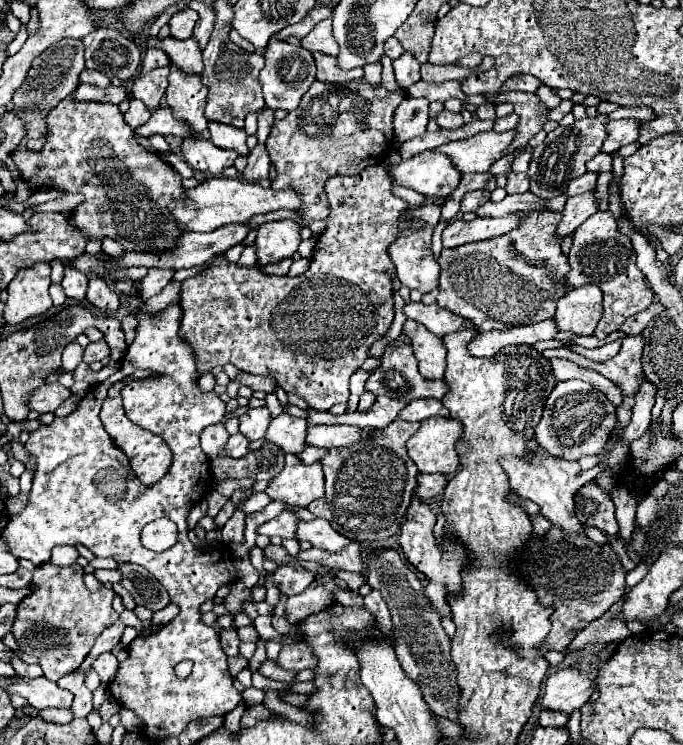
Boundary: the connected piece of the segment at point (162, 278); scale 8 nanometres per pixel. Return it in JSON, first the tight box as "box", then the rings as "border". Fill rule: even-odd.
{"box":[138,268,174,302],"border":[[[150,268],[146,278],[142,278],[138,282],[138,294],[142,298],[142,302],[146,302],[148,298],[160,294],[164,290],[164,286],[172,280],[174,276],[174,270],[164,270],[164,268]]]}

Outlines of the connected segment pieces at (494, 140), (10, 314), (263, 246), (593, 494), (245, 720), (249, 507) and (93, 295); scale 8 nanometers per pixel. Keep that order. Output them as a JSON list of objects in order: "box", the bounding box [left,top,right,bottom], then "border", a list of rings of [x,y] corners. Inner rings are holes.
[{"box":[438,130,516,172],"border":[[[516,130],[508,132],[480,132],[478,136],[458,140],[458,142],[448,142],[438,148],[438,152],[444,152],[452,158],[454,166],[462,172],[488,172],[492,164],[502,158],[504,150],[510,146],[514,140]]]},{"box":[4,262,52,324],"border":[[[38,262],[18,272],[18,276],[8,286],[8,302],[4,308],[6,322],[20,324],[30,316],[46,312],[52,306],[48,286],[50,286],[48,262]]]},{"box":[254,220,300,266],"border":[[[292,220],[260,224],[254,244],[258,250],[258,264],[262,266],[292,258],[300,244],[300,226]]]},{"box":[574,484,618,536],"border":[[[586,484],[574,496],[576,516],[584,526],[594,526],[606,536],[618,534],[618,522],[614,516],[614,504],[610,496],[596,484]]]},{"box":[241,704,271,728],"border":[[[262,704],[247,706],[241,719],[241,726],[246,728],[254,726],[260,720],[264,720],[271,716],[271,712]]]},{"box":[242,492,270,514],"border":[[[254,492],[254,494],[244,502],[242,509],[245,514],[251,514],[262,510],[268,502],[270,502],[270,498],[268,498],[264,492]]]},{"box":[86,276,120,314],"border":[[[90,276],[86,298],[90,300],[90,304],[94,304],[96,308],[100,308],[102,312],[108,312],[108,314],[114,312],[118,308],[118,304],[120,304],[118,294],[100,276]]]}]

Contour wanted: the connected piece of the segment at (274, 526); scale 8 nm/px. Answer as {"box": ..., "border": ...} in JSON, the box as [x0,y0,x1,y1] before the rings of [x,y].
{"box":[258,510,298,538],"border":[[[284,510],[278,518],[262,524],[258,528],[258,534],[266,534],[266,536],[280,536],[280,538],[296,538],[296,530],[298,530],[298,514],[294,510]]]}

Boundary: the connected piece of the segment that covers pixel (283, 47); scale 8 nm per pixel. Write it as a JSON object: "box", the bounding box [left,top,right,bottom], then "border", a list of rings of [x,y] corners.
{"box":[260,40,316,112],"border":[[[270,40],[264,58],[266,58],[266,66],[260,72],[260,84],[262,84],[266,106],[272,108],[272,110],[282,108],[282,110],[288,110],[288,112],[298,108],[302,94],[316,80],[316,66],[314,66],[312,54],[306,52],[306,48],[302,48],[298,44]]]}

